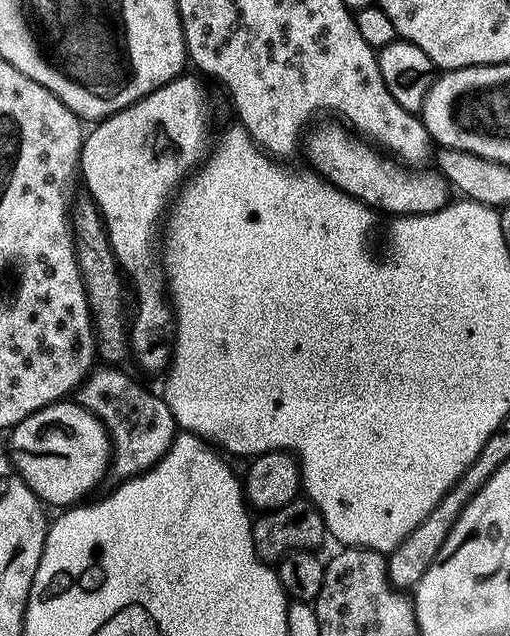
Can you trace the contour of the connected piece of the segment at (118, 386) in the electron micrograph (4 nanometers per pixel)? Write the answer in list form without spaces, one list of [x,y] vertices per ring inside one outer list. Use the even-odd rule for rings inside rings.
[[[118,367],[95,368],[76,391],[76,400],[102,421],[110,437],[109,472],[125,479],[147,473],[166,454],[174,442],[176,426],[165,396],[149,393],[140,382],[120,370]]]

